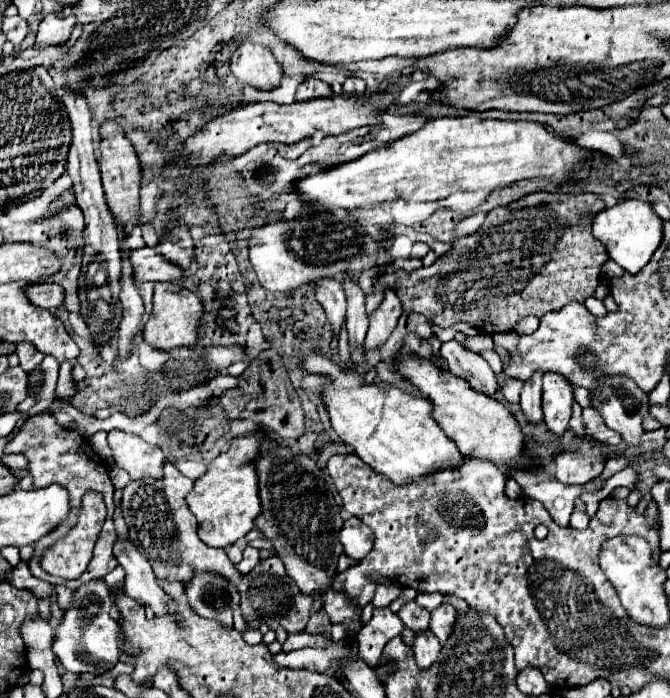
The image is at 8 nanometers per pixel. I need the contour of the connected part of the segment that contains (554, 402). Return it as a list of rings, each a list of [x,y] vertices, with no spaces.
[[[544,373],[542,409],[544,421],[552,433],[562,435],[568,429],[572,403],[574,403],[572,385],[566,383],[566,377],[562,377],[560,373]]]

